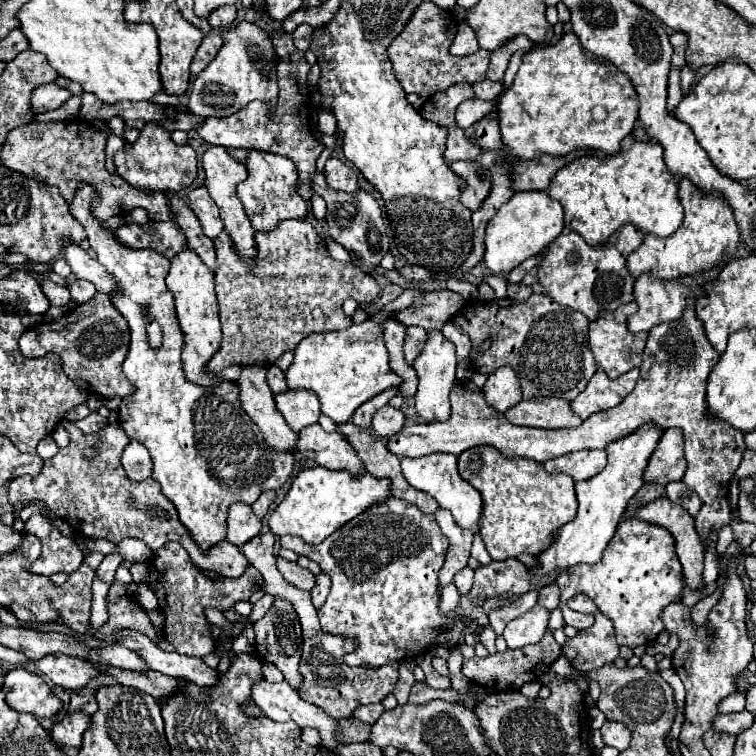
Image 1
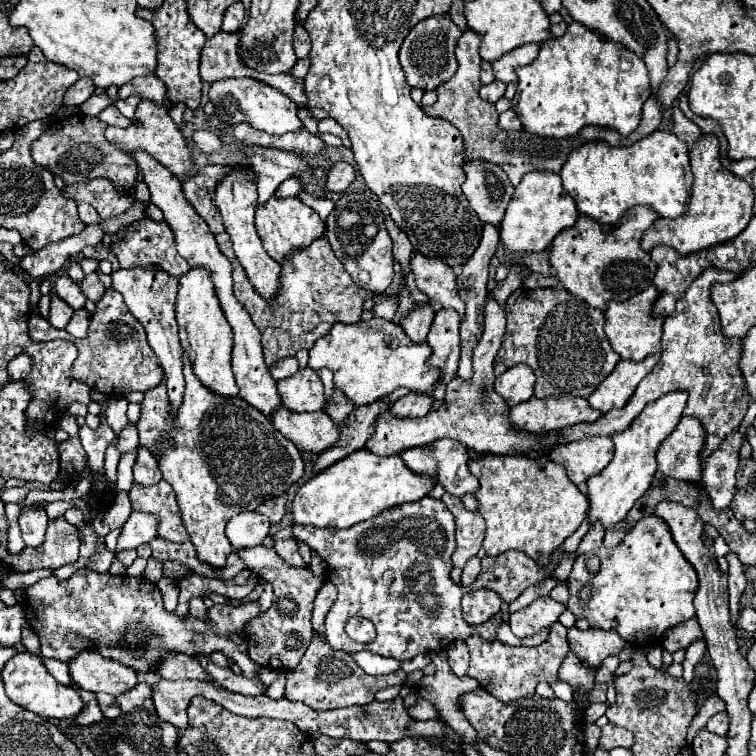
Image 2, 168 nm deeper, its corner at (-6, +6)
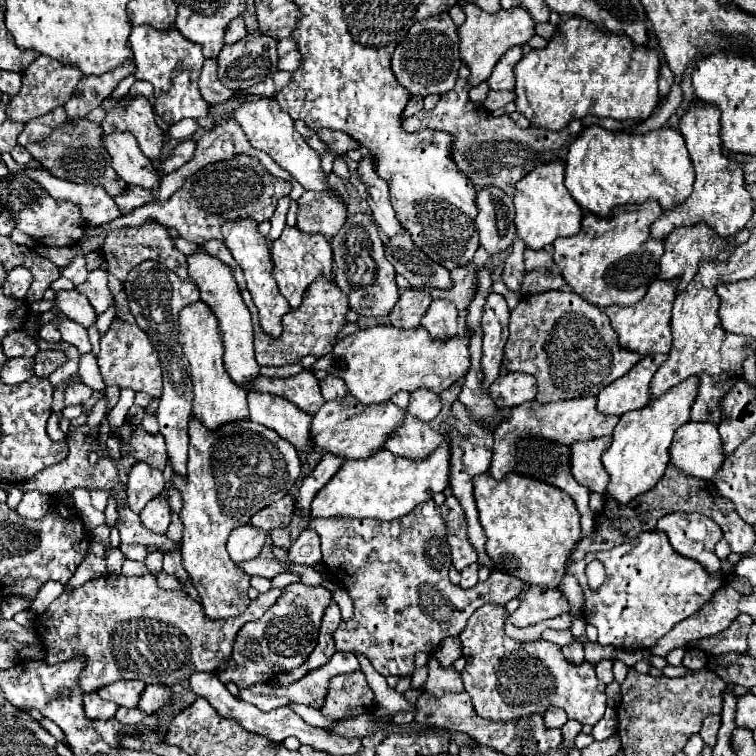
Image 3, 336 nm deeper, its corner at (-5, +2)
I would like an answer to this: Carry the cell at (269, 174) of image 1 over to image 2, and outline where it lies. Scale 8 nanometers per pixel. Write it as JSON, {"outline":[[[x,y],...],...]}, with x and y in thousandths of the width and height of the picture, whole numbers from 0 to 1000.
{"outline":[[[358,258],[358,263],[351,271],[340,269],[337,300],[340,300],[340,308],[348,319],[348,327],[369,348],[380,337],[380,332],[385,332],[388,327],[406,327],[417,313],[425,313],[430,306],[427,292],[422,290],[422,284],[409,271],[403,271],[393,261],[369,263],[366,258]]]}

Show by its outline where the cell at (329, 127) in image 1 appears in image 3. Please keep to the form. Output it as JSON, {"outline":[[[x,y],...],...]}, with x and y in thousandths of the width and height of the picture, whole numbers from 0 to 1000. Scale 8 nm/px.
{"outline":[[[421,171],[418,179],[423,181],[423,187],[429,187],[434,192],[434,202],[426,205],[426,221],[431,224],[431,229],[437,229],[437,218],[442,213],[444,205],[458,202],[460,197],[476,197],[474,187],[468,187],[463,179],[452,176],[452,173],[442,173],[442,171]]]}

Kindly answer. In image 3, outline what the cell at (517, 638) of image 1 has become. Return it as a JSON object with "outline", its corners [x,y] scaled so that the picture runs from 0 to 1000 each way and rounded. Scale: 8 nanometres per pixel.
{"outline":[[[698,776],[688,787],[688,803],[675,813],[675,821],[683,829],[698,829],[720,819],[733,819],[743,811],[751,811],[751,806],[754,800],[738,776]]]}

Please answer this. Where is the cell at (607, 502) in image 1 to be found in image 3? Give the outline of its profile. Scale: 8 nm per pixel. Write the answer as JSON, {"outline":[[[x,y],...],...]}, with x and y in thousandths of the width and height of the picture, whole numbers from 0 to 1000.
{"outline":[[[913,499],[889,515],[884,515],[870,528],[860,530],[852,541],[833,544],[820,552],[820,560],[812,567],[810,589],[799,597],[796,612],[807,626],[807,639],[802,652],[812,657],[820,668],[828,668],[839,657],[860,649],[881,623],[886,612],[886,586],[894,567],[913,557],[913,541],[923,520],[923,499]]]}

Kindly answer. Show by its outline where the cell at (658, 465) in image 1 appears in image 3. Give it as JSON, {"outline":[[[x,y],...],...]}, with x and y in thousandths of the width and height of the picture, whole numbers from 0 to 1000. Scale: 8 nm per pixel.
{"outline":[[[918,557],[894,570],[886,599],[886,610],[897,620],[929,634],[942,634],[960,604],[947,562]]]}

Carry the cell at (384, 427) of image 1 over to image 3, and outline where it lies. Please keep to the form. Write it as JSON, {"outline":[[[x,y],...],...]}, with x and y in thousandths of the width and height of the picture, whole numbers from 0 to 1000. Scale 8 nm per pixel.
{"outline":[[[553,515],[542,522],[542,536],[540,536],[540,546],[545,546],[548,552],[553,552],[556,557],[571,557],[585,541],[585,530],[582,522],[577,522],[569,515]]]}

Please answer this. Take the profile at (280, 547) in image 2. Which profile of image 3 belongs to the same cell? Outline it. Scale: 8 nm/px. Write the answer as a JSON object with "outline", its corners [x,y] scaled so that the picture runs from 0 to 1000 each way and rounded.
{"outline":[[[365,697],[357,702],[357,713],[360,713],[360,721],[368,721],[373,726],[384,726],[384,708],[381,708],[381,700],[378,697]]]}

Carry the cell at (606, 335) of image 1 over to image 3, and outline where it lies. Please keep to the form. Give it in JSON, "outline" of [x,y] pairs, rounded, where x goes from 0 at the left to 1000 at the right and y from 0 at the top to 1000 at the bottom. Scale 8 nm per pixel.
{"outline":[[[899,369],[892,372],[865,372],[857,380],[857,388],[849,398],[833,406],[817,406],[807,403],[802,406],[802,417],[810,425],[812,438],[820,446],[820,456],[831,464],[841,464],[849,470],[860,467],[884,467],[889,459],[889,438],[886,438],[886,417],[889,417],[889,398],[894,393],[894,380]]]}

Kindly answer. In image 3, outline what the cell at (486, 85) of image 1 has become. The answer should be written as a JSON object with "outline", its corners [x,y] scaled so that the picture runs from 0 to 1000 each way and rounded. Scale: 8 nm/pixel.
{"outline":[[[648,120],[640,142],[643,142],[646,147],[656,147],[656,144],[669,142],[669,139],[672,139],[675,134],[680,134],[680,131],[683,131],[683,123],[680,123],[680,120]]]}

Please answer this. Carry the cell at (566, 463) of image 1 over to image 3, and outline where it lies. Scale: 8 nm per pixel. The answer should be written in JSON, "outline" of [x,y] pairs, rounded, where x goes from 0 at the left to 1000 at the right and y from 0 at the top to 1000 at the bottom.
{"outline":[[[786,578],[780,583],[767,583],[757,589],[757,626],[759,634],[778,644],[786,652],[799,652],[802,642],[807,636],[807,628],[802,626],[796,615],[796,599],[807,591],[810,578]]]}

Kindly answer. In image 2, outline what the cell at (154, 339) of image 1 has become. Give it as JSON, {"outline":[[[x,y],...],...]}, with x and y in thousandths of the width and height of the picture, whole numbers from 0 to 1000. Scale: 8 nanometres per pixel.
{"outline":[[[181,353],[181,356],[155,356],[147,361],[147,382],[157,385],[165,396],[165,403],[171,411],[189,427],[194,438],[194,451],[200,462],[205,464],[216,491],[218,491],[218,509],[224,520],[224,530],[229,533],[229,541],[234,541],[242,530],[242,493],[239,493],[239,454],[234,443],[234,425],[231,425],[231,390],[234,390],[234,366],[226,366],[224,361],[216,361],[216,356],[200,356],[200,353]]]}

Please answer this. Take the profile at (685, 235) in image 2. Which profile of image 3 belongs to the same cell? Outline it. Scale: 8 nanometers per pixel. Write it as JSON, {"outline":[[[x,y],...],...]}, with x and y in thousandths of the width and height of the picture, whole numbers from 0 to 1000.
{"outline":[[[921,131],[913,136],[910,147],[899,155],[899,176],[907,184],[907,194],[921,224],[921,242],[915,258],[905,269],[894,271],[886,279],[876,279],[876,284],[862,295],[860,306],[865,316],[878,316],[889,303],[921,298],[923,292],[934,292],[952,313],[966,313],[981,306],[989,290],[995,287],[995,263],[984,247],[981,218],[963,210],[955,202],[950,173],[952,173],[952,147],[939,136],[929,136]]]}

